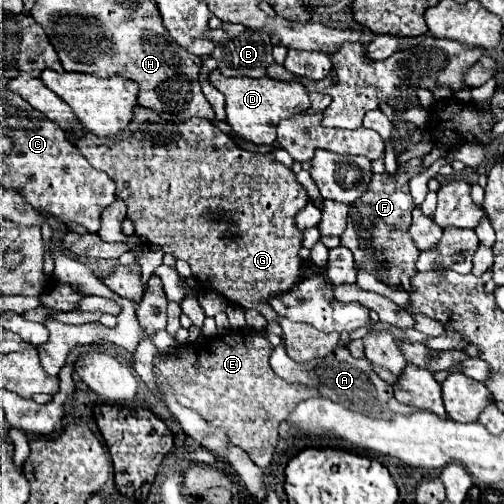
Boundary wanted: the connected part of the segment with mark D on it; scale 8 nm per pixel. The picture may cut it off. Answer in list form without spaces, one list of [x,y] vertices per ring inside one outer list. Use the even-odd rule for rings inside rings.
[[[219,69],[211,71],[209,79],[225,95],[227,123],[231,125],[231,129],[239,137],[255,145],[271,145],[275,141],[277,123],[291,115],[303,113],[311,105],[307,89],[297,81],[275,81],[271,77],[225,77]]]

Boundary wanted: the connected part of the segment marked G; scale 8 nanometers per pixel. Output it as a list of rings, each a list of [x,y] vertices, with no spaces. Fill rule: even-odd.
[[[141,105],[135,107],[131,123],[125,127],[125,131],[123,131],[119,137],[97,137],[95,133],[89,133],[87,129],[79,129],[79,137],[75,137],[75,147],[79,149],[79,153],[81,153],[83,157],[89,159],[89,163],[91,163],[93,167],[97,167],[97,169],[109,173],[109,177],[117,183],[117,193],[115,193],[115,195],[117,195],[117,199],[123,199],[123,201],[125,201],[125,205],[127,205],[127,217],[129,217],[129,219],[133,221],[133,225],[135,225],[135,235],[139,235],[141,239],[145,239],[149,245],[159,245],[165,253],[173,255],[175,259],[187,261],[187,263],[191,265],[191,271],[193,271],[193,277],[195,277],[199,289],[209,289],[209,287],[211,287],[215,293],[223,295],[229,303],[239,305],[239,307],[243,307],[243,309],[257,309],[267,321],[279,323],[279,325],[283,327],[283,337],[285,337],[287,355],[289,355],[293,361],[297,361],[297,363],[307,363],[307,361],[325,357],[327,353],[331,353],[331,351],[339,345],[339,333],[321,333],[321,331],[317,331],[317,329],[315,329],[313,325],[309,325],[309,323],[289,321],[289,319],[285,319],[285,317],[279,317],[279,315],[273,311],[273,307],[269,305],[269,299],[271,299],[271,297],[275,297],[275,295],[279,295],[279,293],[287,293],[291,287],[295,287],[295,285],[301,283],[301,279],[303,279],[303,277],[301,277],[301,269],[303,269],[301,265],[303,265],[303,261],[301,261],[301,257],[299,257],[299,249],[303,247],[303,245],[301,245],[301,243],[303,243],[303,231],[297,227],[295,215],[309,203],[309,195],[307,195],[305,187],[297,181],[295,173],[293,173],[287,165],[275,161],[275,157],[271,157],[271,155],[267,155],[267,153],[261,155],[261,153],[249,153],[249,151],[239,149],[239,147],[231,141],[231,137],[227,137],[225,133],[221,133],[221,131],[219,131],[215,125],[211,125],[207,119],[197,119],[197,117],[193,117],[193,119],[179,119],[179,117],[175,117],[175,115],[165,115],[165,113],[157,113],[157,111],[153,111],[153,109],[145,109],[145,107],[141,107]],[[135,117],[157,117],[157,121],[137,121]]]

